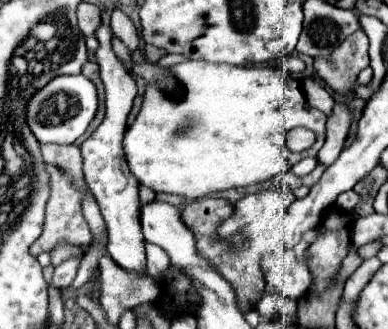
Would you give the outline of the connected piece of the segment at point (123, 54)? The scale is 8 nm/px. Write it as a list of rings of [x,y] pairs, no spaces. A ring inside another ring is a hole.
[[[113,36],[112,38],[112,47],[120,60],[132,64],[132,54],[129,52],[129,50],[127,50],[123,42],[116,36]]]

